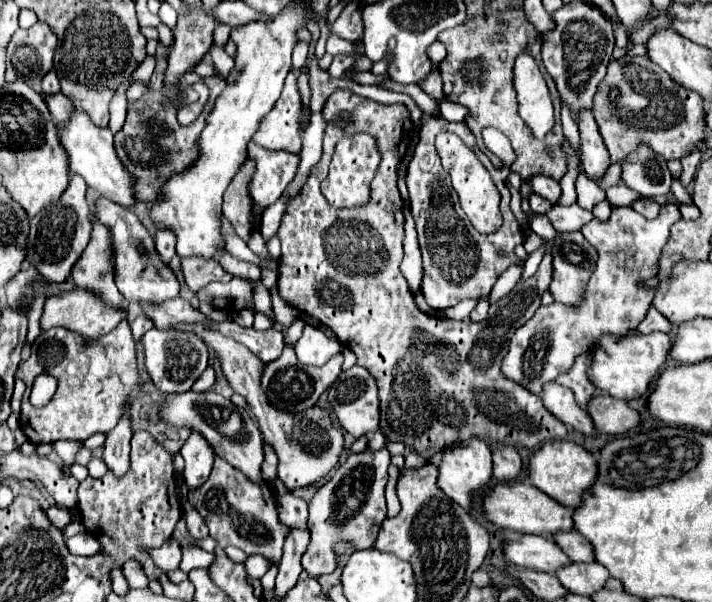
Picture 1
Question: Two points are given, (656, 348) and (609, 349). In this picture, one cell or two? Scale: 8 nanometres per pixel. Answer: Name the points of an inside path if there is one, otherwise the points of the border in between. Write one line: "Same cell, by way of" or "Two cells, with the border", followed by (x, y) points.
Same cell, by way of (656, 360)

